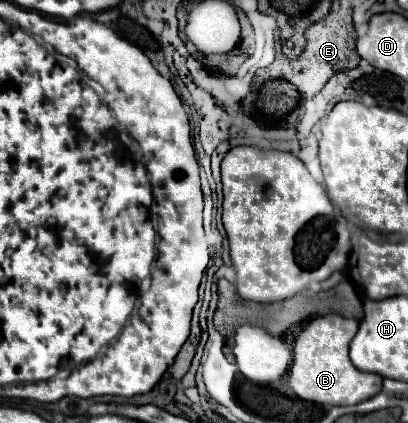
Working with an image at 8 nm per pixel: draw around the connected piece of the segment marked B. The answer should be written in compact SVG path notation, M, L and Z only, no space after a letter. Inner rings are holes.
M339 314L313 318L305 326L305 330L295 340L293 360L287 372L289 386L301 400L331 406L351 406L381 392L383 378L377 374L357 370L349 360L349 344L357 334L357 328L359 328L357 320L343 318Z

